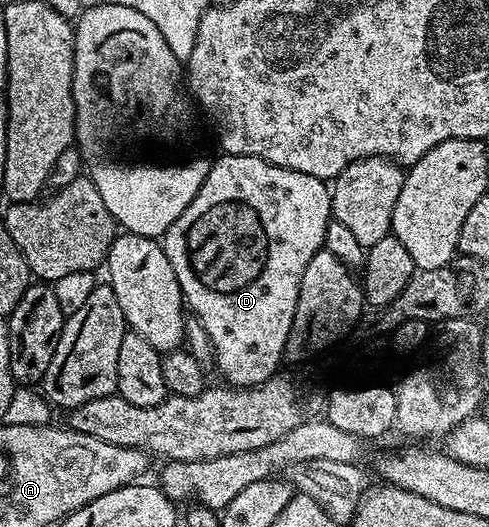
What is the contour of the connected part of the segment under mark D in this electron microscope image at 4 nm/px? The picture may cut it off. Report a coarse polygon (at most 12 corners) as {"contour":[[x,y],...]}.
{"contour":[[219,155],[161,237],[231,385],[283,367],[327,181]]}

